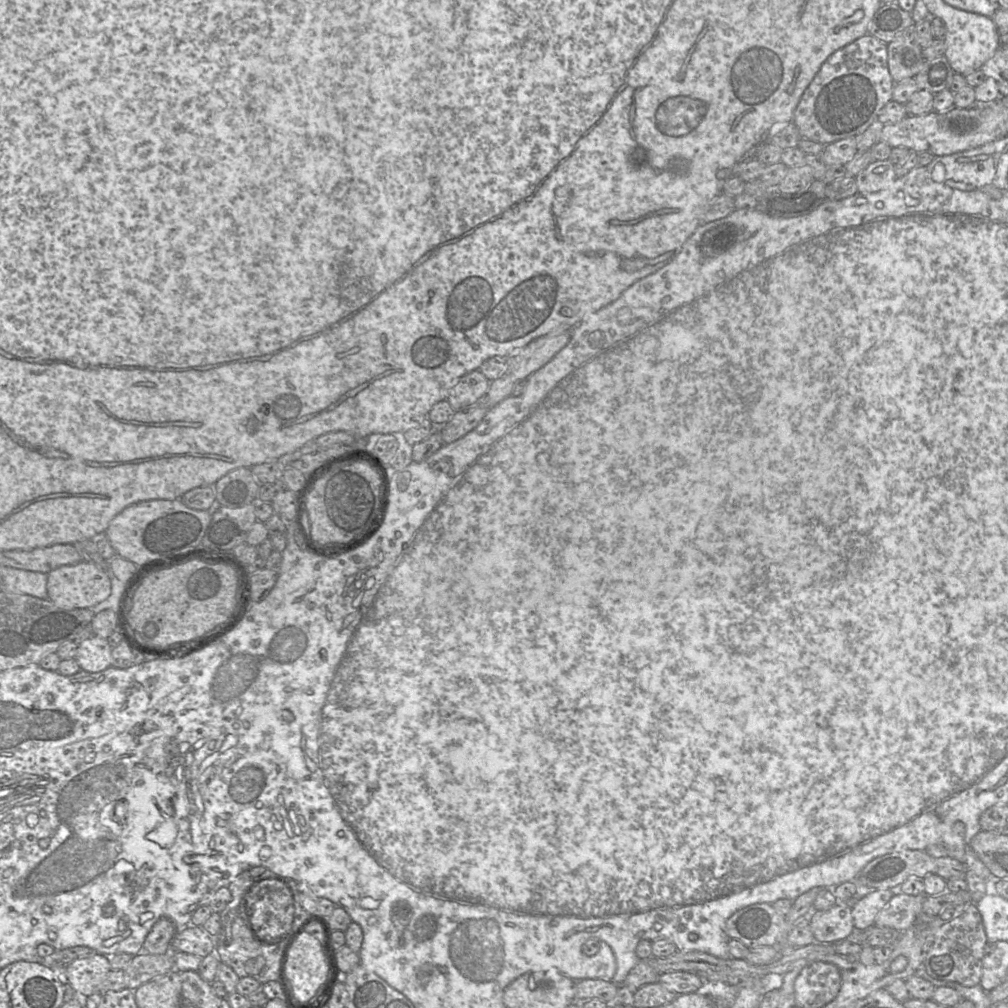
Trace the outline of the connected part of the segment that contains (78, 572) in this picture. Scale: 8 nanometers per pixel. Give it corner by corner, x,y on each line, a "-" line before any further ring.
92,562
63,565
47,575
49,599
66,610
92,608
111,594
109,574

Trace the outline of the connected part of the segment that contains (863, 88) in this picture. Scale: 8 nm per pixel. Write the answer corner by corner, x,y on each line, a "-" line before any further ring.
863,35
833,53
803,92
793,114
801,139
823,145
855,137
878,122
880,110
892,100
894,81
888,69
887,44

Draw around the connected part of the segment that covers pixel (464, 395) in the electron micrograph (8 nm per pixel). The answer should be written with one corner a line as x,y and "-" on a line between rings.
480,370
471,371
459,379
451,389
447,401
454,412
469,408
483,400
489,385
490,381

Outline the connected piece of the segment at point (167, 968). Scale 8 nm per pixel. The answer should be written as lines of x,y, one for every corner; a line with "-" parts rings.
172,951
169,954
152,955
140,953
133,956
129,965
123,970
126,987
132,991
143,984
174,970

